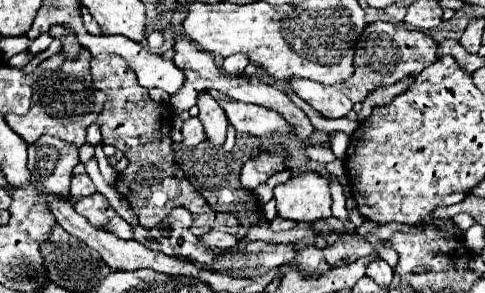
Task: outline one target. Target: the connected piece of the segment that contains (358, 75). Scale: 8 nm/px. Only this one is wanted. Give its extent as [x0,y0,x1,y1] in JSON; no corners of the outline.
[290,23,438,119]

